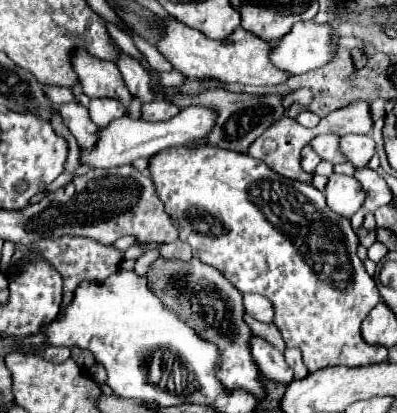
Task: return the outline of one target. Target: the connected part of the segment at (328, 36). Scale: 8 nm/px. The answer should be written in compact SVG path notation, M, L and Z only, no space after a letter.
M303 21L299 25L295 25L295 29L291 29L291 33L287 33L287 37L283 37L281 41L275 43L275 49L271 53L271 61L275 67L279 67L291 75L315 71L315 69L321 69L333 61L337 47L339 47L337 39L339 39L339 35L335 33L331 23Z

